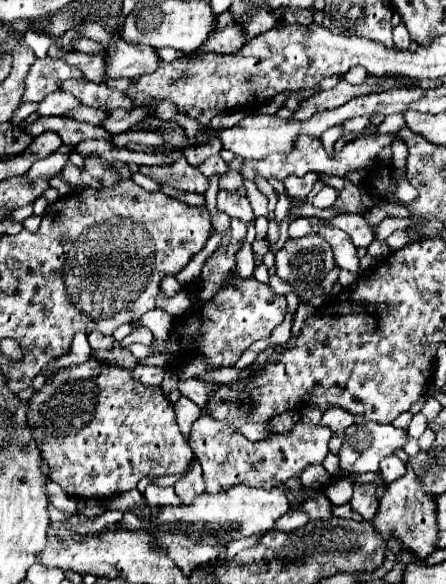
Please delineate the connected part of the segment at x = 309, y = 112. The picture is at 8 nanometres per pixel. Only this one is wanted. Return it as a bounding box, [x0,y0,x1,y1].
[291,76,401,122]

